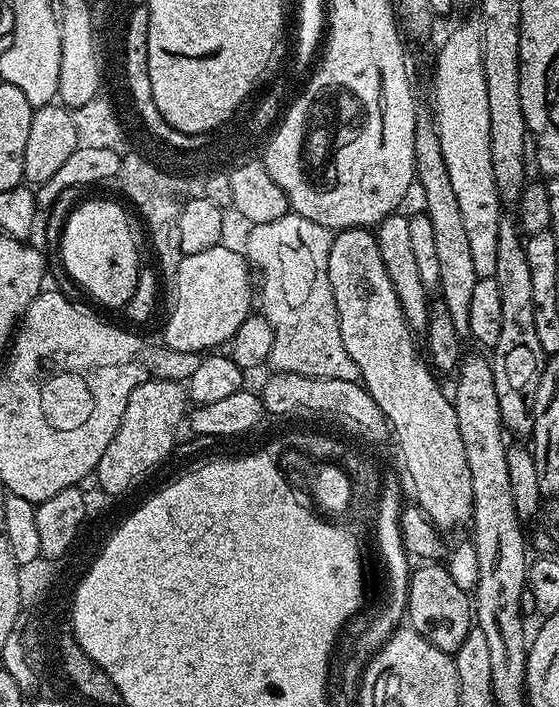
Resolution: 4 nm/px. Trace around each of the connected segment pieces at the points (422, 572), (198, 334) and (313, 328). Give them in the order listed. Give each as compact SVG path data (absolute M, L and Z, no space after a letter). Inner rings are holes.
M424 562L411 573L409 578L409 600L406 609L407 623L422 638L426 638L438 650L454 654L474 626L474 608L465 589L451 576L449 569L438 562Z
M217 246L202 250L202 254L180 257L174 277L176 305L168 316L163 343L176 352L204 354L216 350L219 344L227 345L254 308L254 288L248 277L250 264L232 248Z
M295 214L283 216L274 222L253 224L247 230L249 231L247 259L255 267L257 264L261 274L264 275L264 289L261 292L259 289L258 304L259 307L260 304L264 307L261 308L262 315L268 319L274 330L271 367L282 372L297 372L300 376L356 380L358 373L354 362L342 346L338 310L330 286L328 259L333 233L318 226L318 222L310 222L310 218L302 218Z

